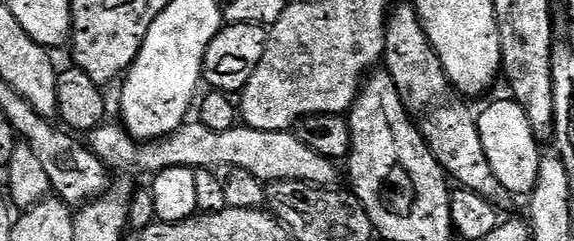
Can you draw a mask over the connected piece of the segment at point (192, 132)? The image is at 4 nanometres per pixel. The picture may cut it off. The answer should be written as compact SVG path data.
M106 122L100 128L88 133L88 147L93 149L110 169L138 168L141 172L156 174L168 168L212 168L219 166L243 166L251 170L262 182L278 180L300 180L305 184L333 186L338 182L338 165L332 160L315 154L311 146L303 146L292 131L272 132L238 126L231 130L207 130L200 122L186 122L179 130L161 140L138 142L125 131L120 123Z

